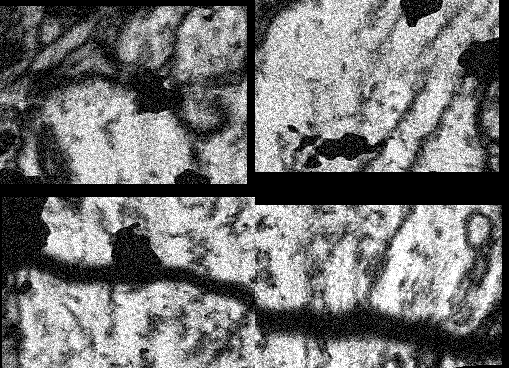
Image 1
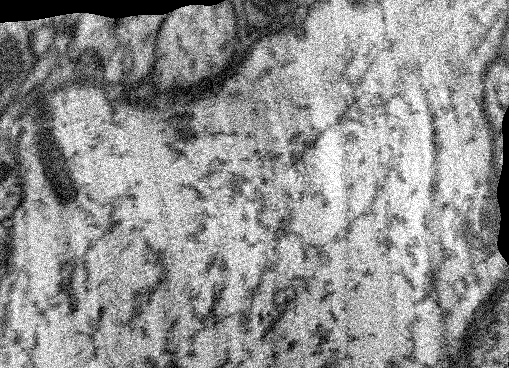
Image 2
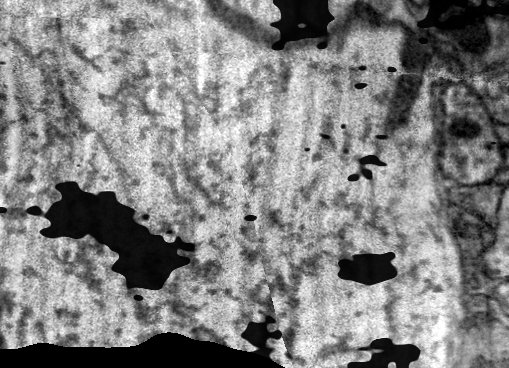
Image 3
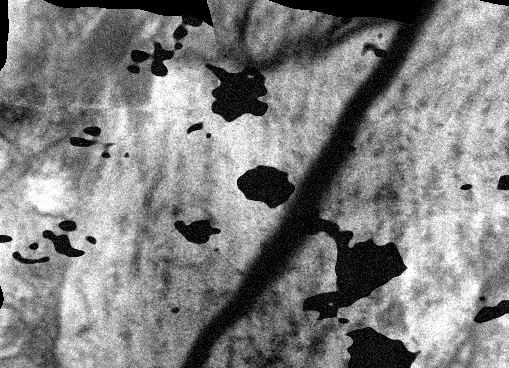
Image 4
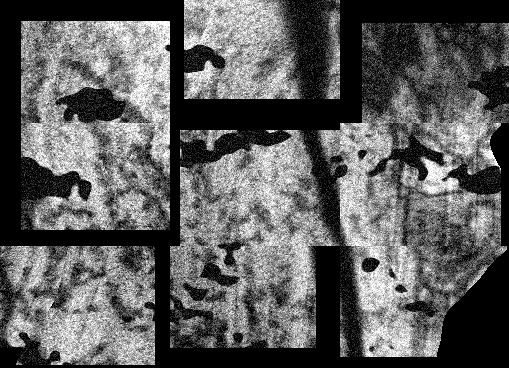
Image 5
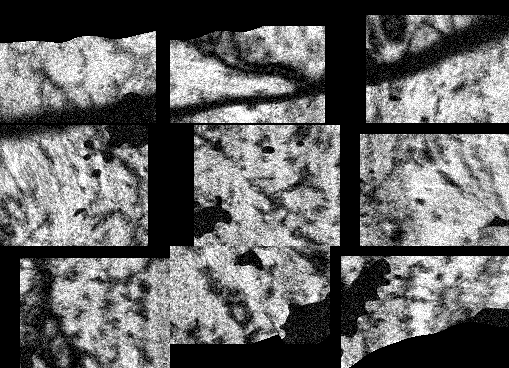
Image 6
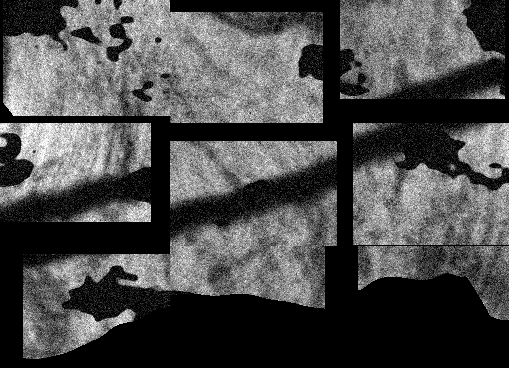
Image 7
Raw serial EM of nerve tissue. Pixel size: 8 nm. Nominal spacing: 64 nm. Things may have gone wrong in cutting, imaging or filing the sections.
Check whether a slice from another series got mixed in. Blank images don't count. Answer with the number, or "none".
none

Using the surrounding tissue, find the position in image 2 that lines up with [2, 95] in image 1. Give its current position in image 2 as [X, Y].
[3, 119]

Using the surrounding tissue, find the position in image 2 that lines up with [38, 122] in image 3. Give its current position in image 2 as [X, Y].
[408, 219]

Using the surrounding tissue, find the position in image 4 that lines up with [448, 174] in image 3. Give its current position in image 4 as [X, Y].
[76, 209]

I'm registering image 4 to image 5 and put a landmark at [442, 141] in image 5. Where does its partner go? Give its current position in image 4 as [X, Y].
[42, 146]

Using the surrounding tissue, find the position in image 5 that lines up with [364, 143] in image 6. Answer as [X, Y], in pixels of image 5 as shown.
[297, 151]

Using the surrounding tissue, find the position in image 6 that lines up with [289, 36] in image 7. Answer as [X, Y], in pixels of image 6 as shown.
[275, 81]

